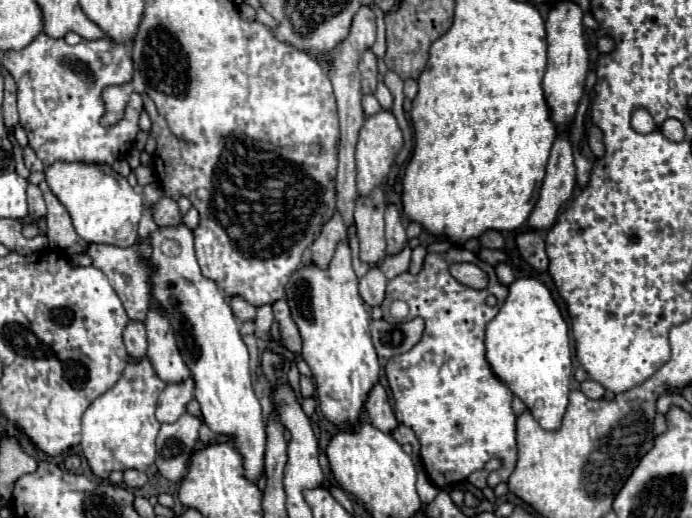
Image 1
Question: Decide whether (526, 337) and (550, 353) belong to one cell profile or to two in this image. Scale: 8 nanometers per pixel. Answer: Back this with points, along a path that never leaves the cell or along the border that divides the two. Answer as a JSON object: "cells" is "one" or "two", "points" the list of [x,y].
{"cells":"one","points":[[556,340]]}

